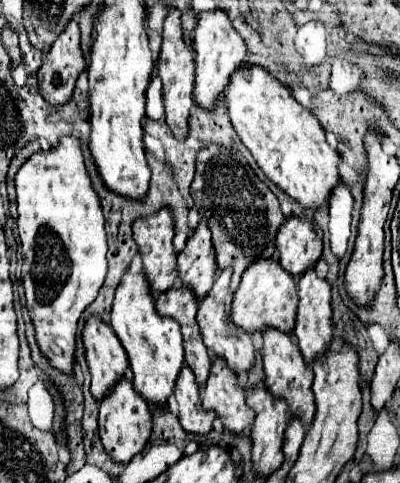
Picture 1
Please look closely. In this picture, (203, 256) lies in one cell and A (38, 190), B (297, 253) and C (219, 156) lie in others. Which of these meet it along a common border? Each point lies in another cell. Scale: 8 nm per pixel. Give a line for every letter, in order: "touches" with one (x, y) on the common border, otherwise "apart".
A: apart
B: apart
C: touches (211, 241)

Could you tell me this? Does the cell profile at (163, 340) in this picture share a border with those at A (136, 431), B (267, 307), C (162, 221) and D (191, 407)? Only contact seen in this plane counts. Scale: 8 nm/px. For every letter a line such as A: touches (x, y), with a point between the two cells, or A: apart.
A: touches (141, 396)
B: apart
C: touches (148, 284)
D: touches (177, 378)

